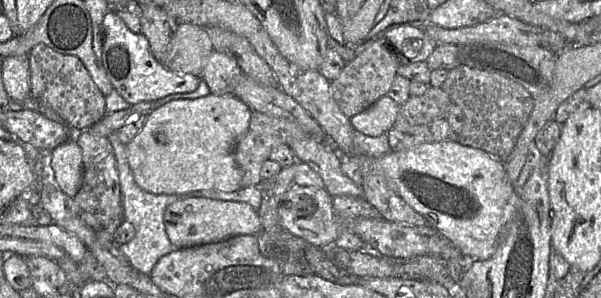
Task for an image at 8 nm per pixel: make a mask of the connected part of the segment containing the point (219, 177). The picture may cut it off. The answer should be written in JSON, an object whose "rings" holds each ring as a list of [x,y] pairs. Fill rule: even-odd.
{"rings":[[[230,93],[175,100],[161,106],[147,116],[142,130],[127,145],[136,183],[146,192],[169,195],[240,189],[242,172],[235,160],[235,149],[249,128],[251,116],[250,107]]]}

